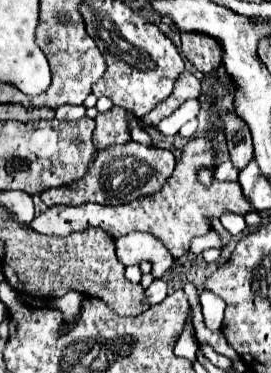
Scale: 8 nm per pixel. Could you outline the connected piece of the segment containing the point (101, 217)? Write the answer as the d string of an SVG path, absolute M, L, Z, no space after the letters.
M193 138L183 148L181 162L177 162L175 172L171 174L171 180L159 190L155 196L143 196L139 200L133 200L129 204L119 206L107 206L107 204L85 204L85 206L51 206L41 216L37 216L31 226L47 236L67 236L77 230L87 230L89 226L103 228L111 238L119 238L123 234L129 234L133 230L149 232L157 236L173 258L181 258L189 252L191 240L195 236L203 236L211 230L209 218L219 218L225 210L247 214L251 212L251 204L241 194L241 188L237 182L213 182L211 186L203 186L195 178L195 170L201 166L209 166L215 170L215 156L211 142L207 138Z

